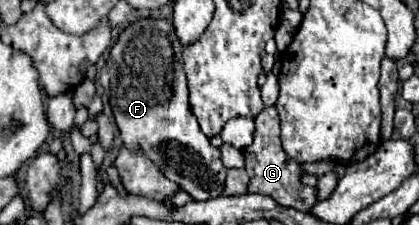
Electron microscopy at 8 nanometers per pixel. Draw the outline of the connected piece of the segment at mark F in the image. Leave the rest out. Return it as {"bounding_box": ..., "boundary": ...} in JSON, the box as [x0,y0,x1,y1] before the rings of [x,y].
{"bounding_box":[99,17,227,201],"boundary":[[[153,17],[139,19],[127,25],[117,37],[105,67],[99,71],[99,81],[109,97],[109,103],[113,105],[113,115],[123,143],[129,149],[139,147],[153,163],[161,167],[167,179],[179,183],[195,201],[207,201],[223,193],[227,169],[221,163],[221,151],[209,143],[203,131],[199,131],[199,123],[191,113],[181,53],[183,45],[179,43],[173,25],[167,19],[153,19]]]}

